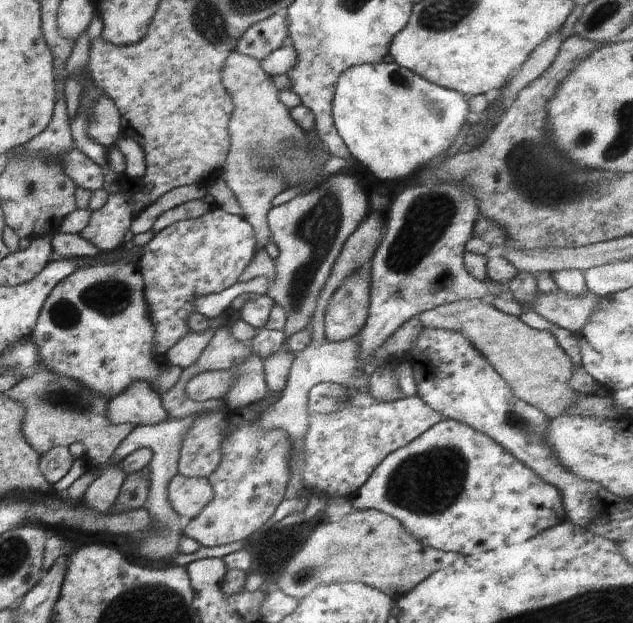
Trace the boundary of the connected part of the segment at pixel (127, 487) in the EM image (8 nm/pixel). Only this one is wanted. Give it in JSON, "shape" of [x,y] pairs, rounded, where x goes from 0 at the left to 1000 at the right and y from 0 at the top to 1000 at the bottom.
{"shape":[[[223,756],[202,761],[193,777],[186,801],[172,820],[179,825],[229,814],[235,778],[237,769],[227,767]]]}

